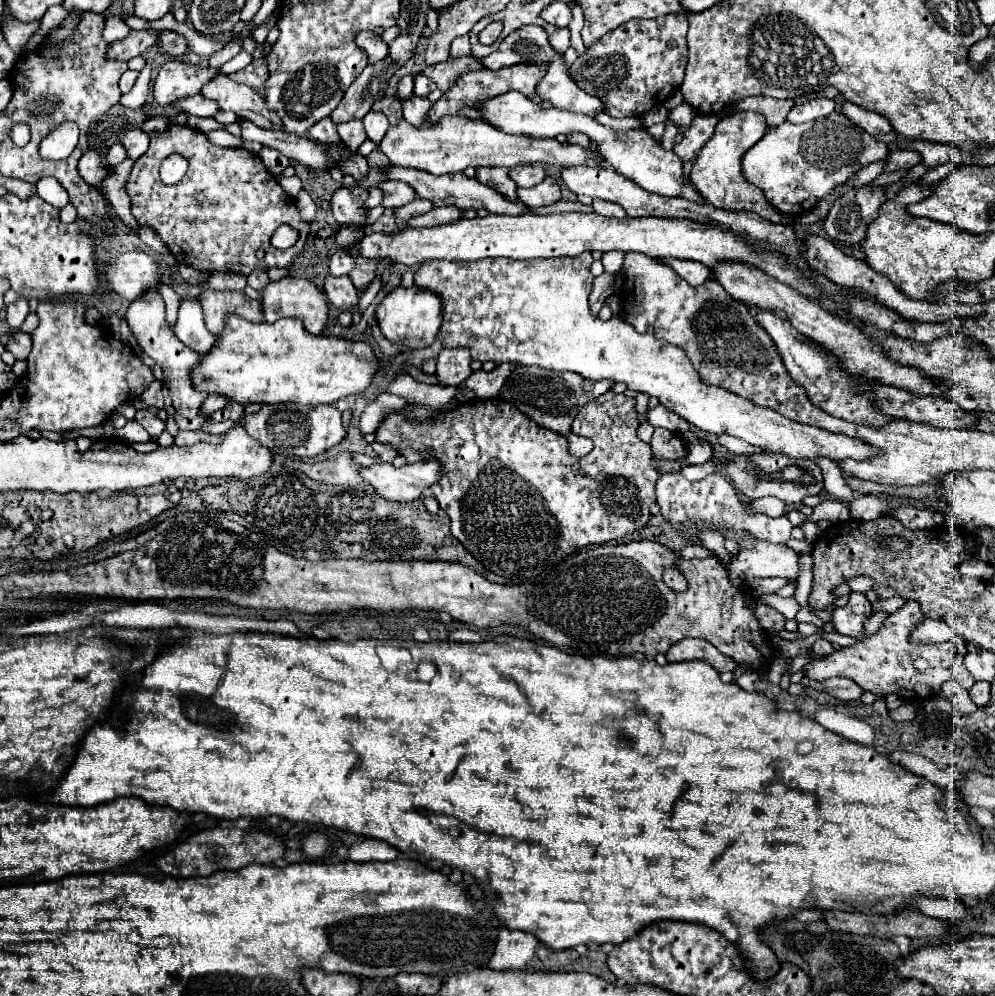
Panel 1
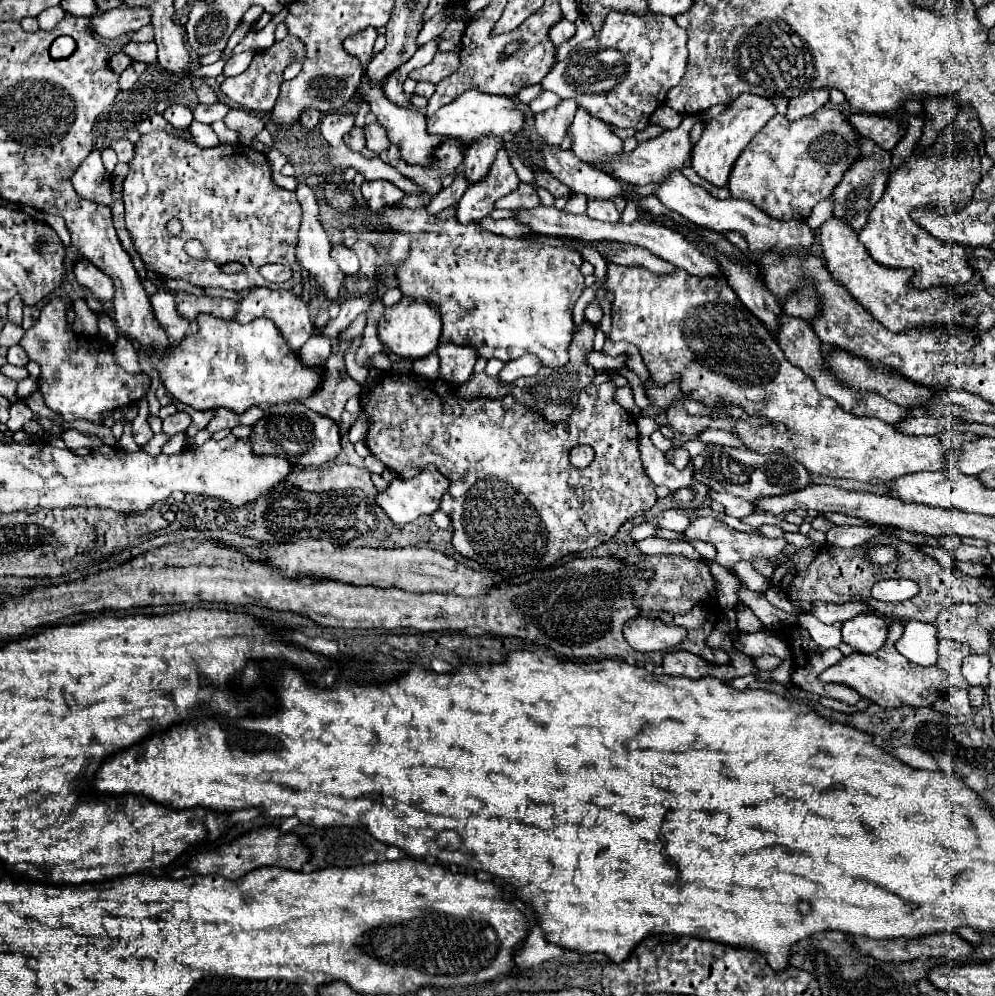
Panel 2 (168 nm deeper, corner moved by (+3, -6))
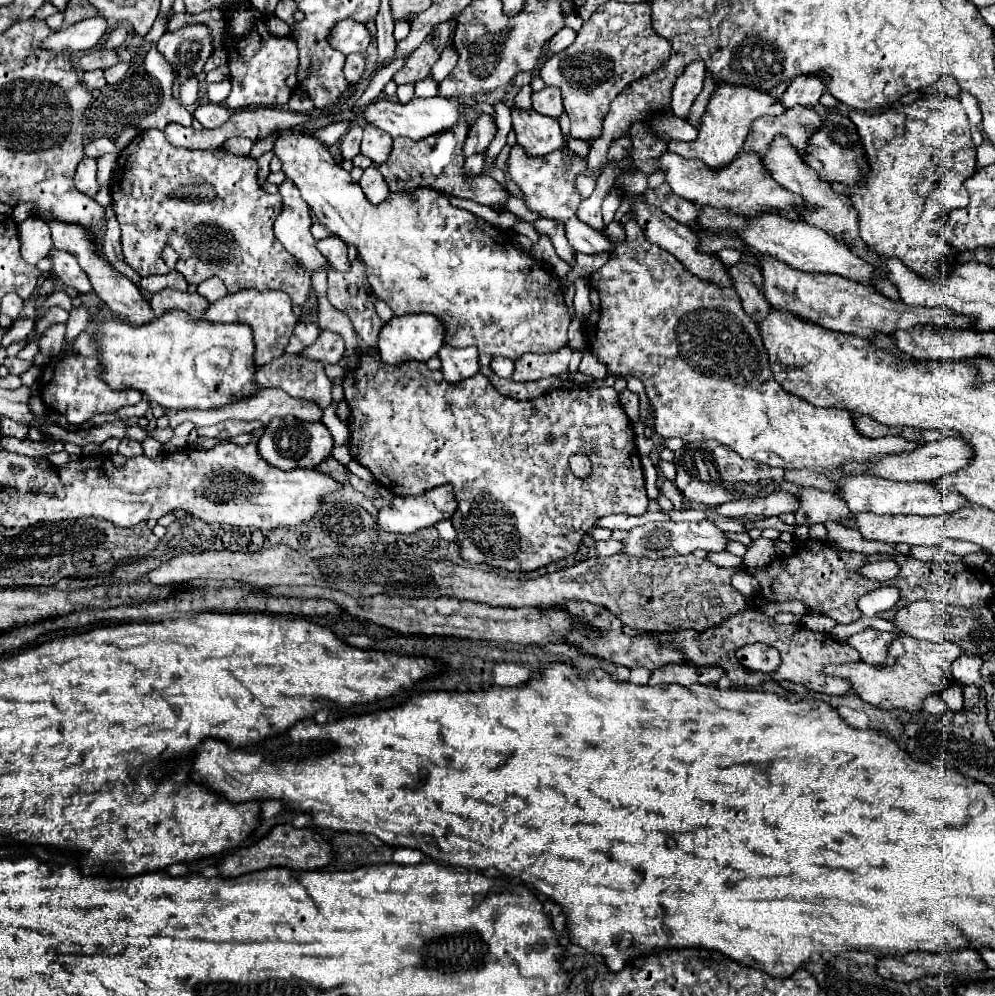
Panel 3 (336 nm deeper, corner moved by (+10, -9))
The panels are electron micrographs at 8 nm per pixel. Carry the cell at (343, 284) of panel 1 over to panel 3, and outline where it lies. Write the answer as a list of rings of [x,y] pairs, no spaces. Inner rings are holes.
[[[292,180],[280,184],[280,196],[284,200],[282,214],[274,222],[274,234],[284,244],[284,248],[296,258],[296,262],[310,274],[318,270],[328,270],[330,262],[318,252],[316,240],[310,232],[312,212],[306,200],[300,196]]]

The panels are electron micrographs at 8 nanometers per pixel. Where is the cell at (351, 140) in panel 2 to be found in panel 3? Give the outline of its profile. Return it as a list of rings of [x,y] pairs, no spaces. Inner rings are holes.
[[[352,126],[340,140],[340,152],[344,160],[352,160],[356,154],[360,154],[360,142],[362,142],[362,128]]]

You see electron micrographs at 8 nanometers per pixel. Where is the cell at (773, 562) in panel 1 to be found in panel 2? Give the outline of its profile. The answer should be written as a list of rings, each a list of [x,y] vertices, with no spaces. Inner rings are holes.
[[[695,517],[689,527],[695,529],[695,539],[711,543],[717,549],[715,563],[725,567],[729,573],[733,573],[733,565],[741,559],[751,561],[753,557],[765,557],[773,563],[779,551],[787,545],[783,539],[767,539],[735,531],[719,517]]]

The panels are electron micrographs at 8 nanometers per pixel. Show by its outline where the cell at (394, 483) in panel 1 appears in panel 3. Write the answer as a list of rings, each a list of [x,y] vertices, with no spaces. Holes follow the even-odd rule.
[[[436,486],[418,496],[392,496],[390,504],[378,512],[378,526],[386,532],[410,534],[452,516],[456,500],[452,488]]]

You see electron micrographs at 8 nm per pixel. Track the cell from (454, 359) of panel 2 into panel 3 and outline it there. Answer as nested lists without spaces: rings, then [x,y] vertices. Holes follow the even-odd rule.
[[[442,346],[438,352],[442,360],[442,374],[446,382],[460,382],[478,372],[478,350],[476,348],[450,348]]]

